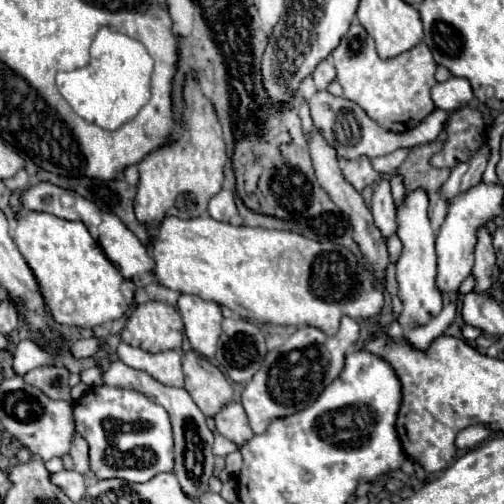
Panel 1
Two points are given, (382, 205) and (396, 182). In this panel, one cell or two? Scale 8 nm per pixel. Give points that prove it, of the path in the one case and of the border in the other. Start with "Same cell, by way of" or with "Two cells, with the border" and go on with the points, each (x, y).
Two cells, with the border (390, 180), (391, 195), (395, 207), (397, 208)

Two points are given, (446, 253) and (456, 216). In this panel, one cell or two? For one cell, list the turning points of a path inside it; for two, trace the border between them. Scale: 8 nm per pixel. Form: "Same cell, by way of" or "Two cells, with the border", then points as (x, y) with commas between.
Same cell, by way of (455, 235)

